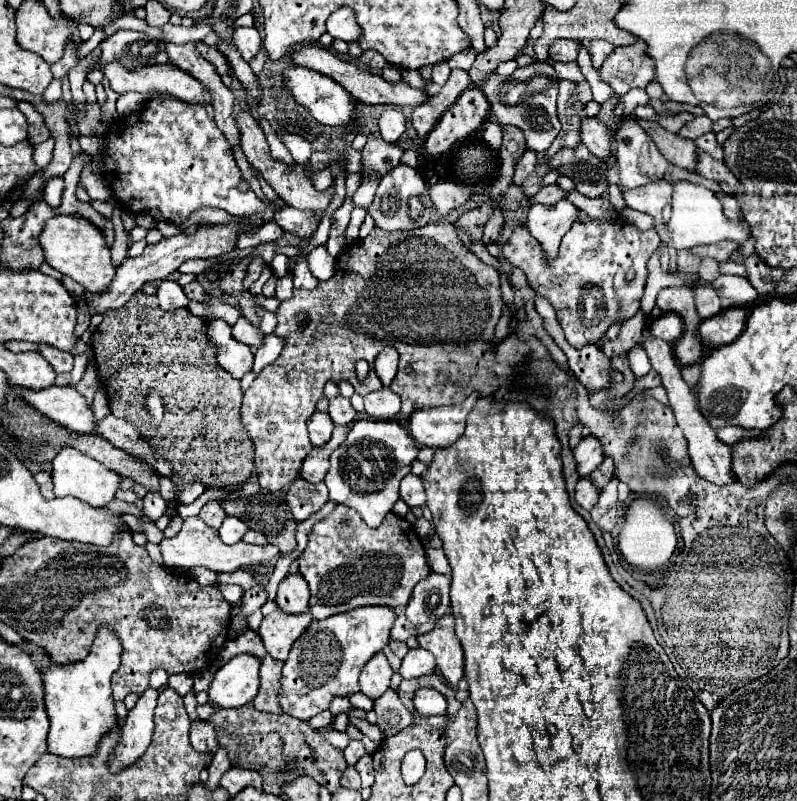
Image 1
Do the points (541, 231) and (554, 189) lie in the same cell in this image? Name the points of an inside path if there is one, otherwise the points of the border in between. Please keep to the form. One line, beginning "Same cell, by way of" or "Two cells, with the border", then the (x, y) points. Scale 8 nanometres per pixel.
Two cells, with the border (531, 205), (555, 205), (556, 203), (558, 203), (558, 201), (566, 199)

